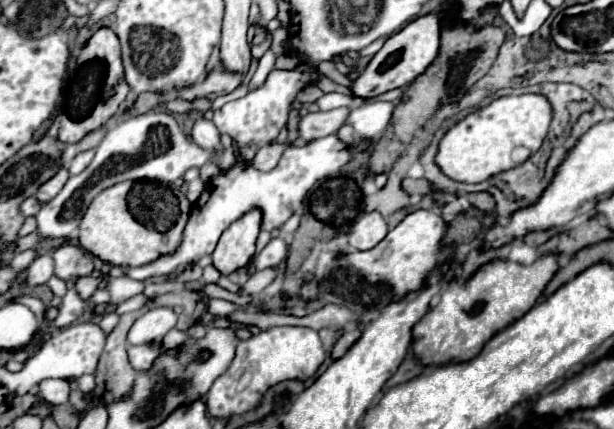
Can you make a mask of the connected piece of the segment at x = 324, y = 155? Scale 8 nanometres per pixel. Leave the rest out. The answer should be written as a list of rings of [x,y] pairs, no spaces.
[[[336,134],[316,138],[304,146],[288,146],[278,162],[278,166],[270,172],[260,172],[248,162],[238,162],[232,168],[220,172],[216,178],[212,178],[200,198],[196,200],[190,220],[184,230],[184,240],[180,248],[170,256],[160,256],[158,260],[138,266],[138,268],[126,268],[126,274],[134,280],[148,280],[154,276],[166,276],[180,268],[186,268],[190,264],[196,264],[202,256],[212,254],[220,234],[238,218],[242,218],[246,212],[258,208],[262,210],[262,228],[272,230],[282,226],[292,214],[300,210],[300,204],[306,200],[308,190],[322,178],[334,178],[340,174],[340,168],[348,164],[352,158],[350,146],[340,142]]]

